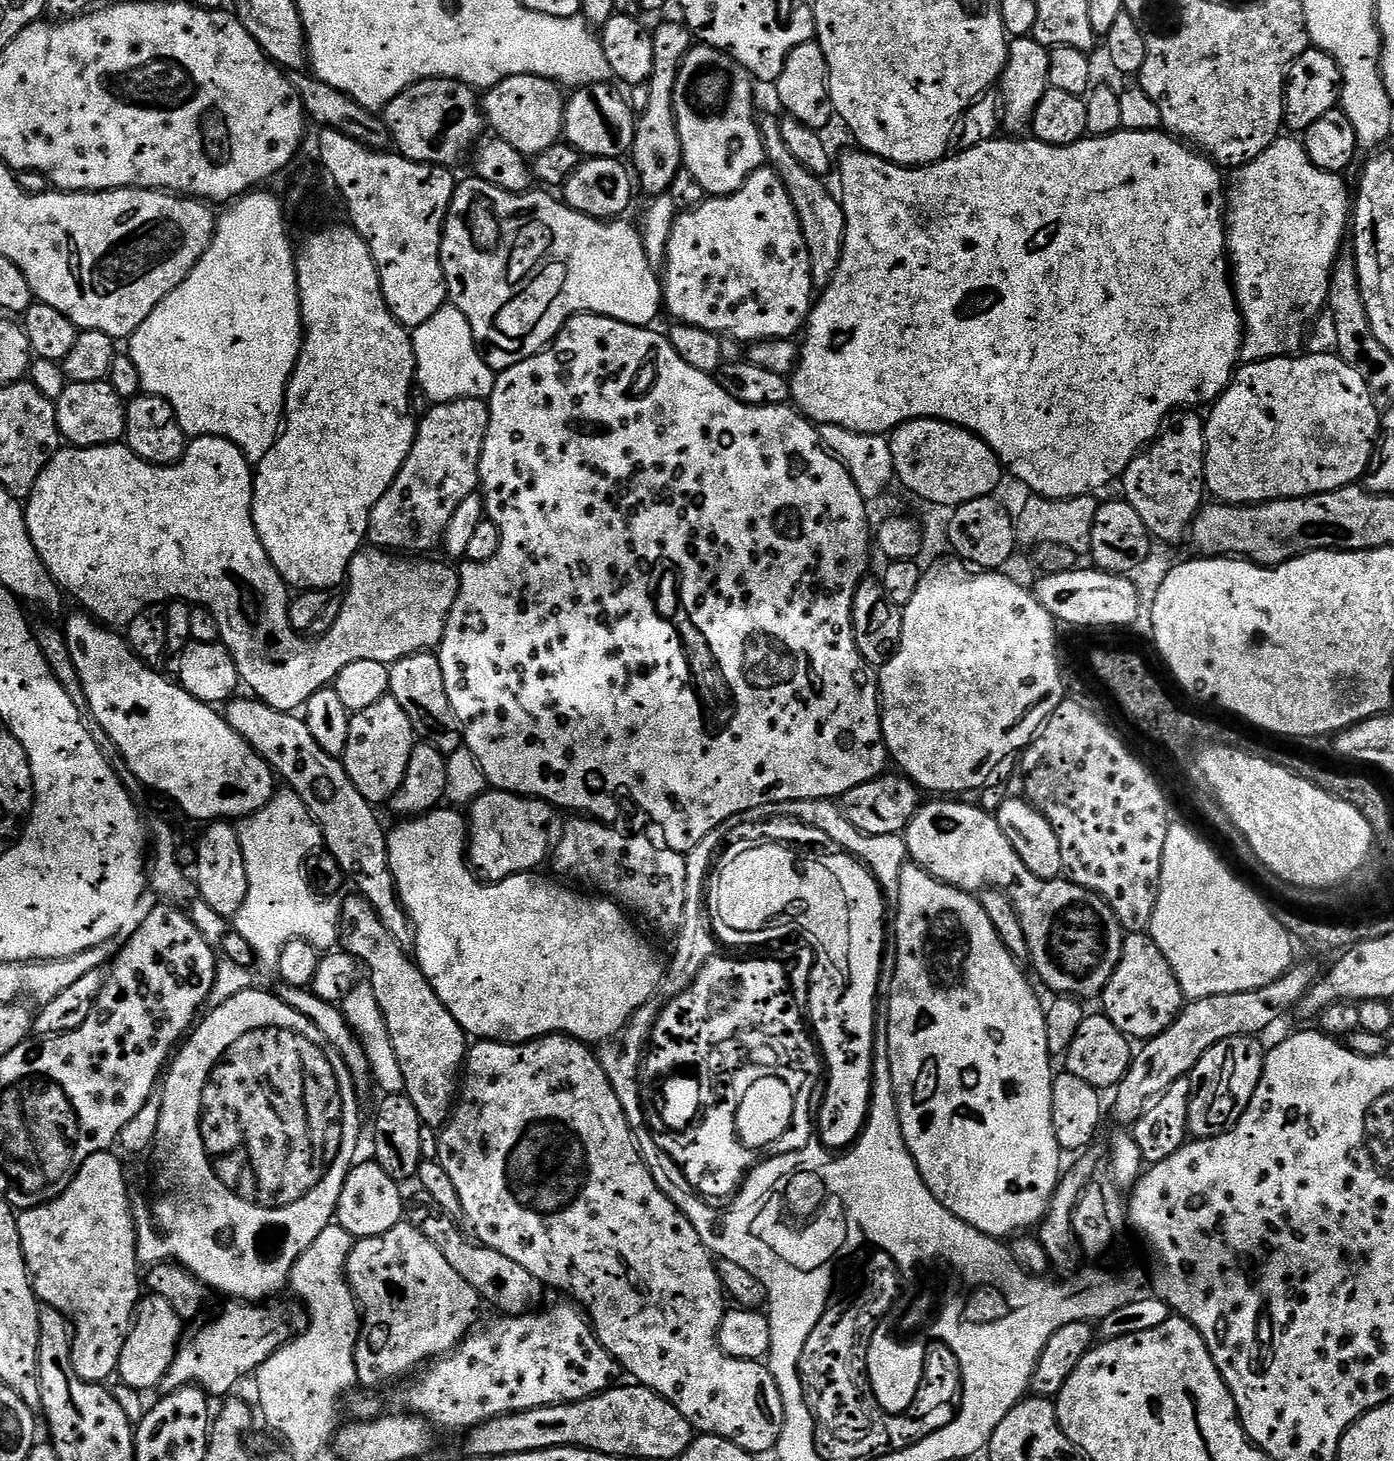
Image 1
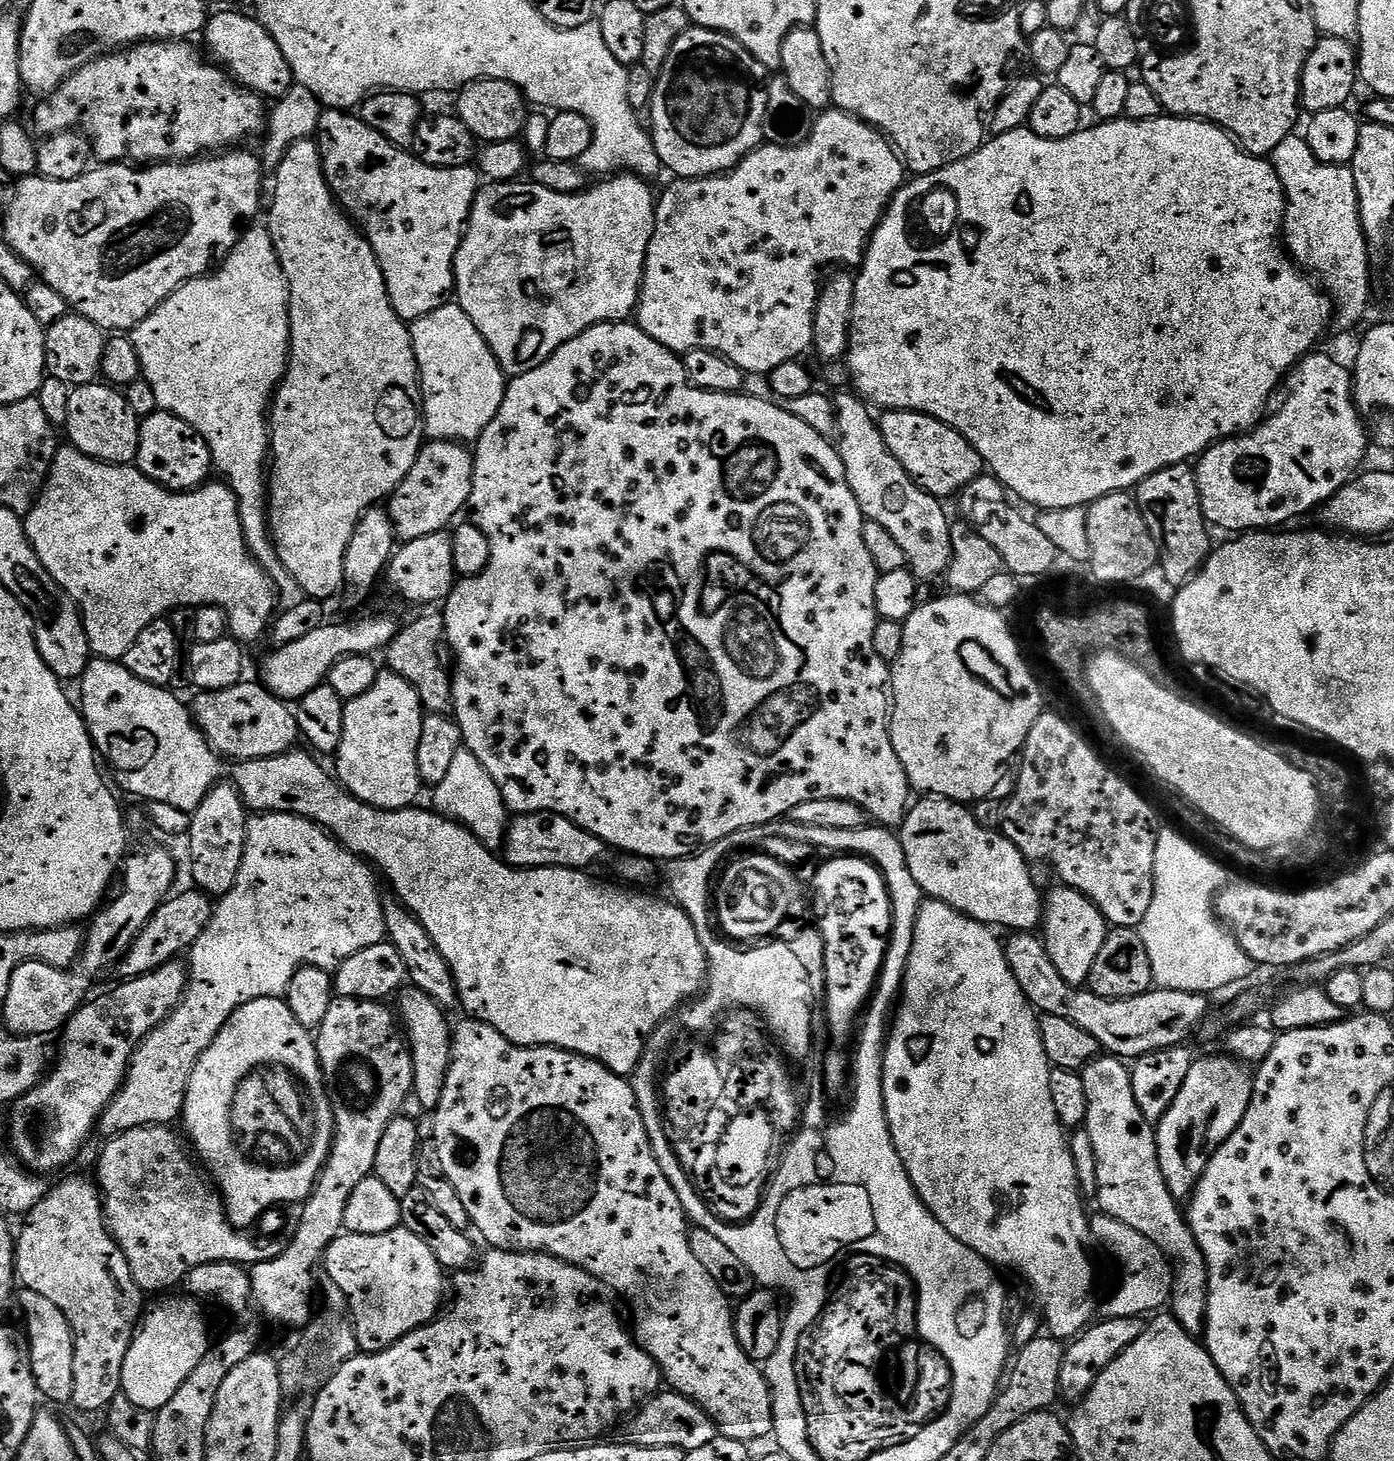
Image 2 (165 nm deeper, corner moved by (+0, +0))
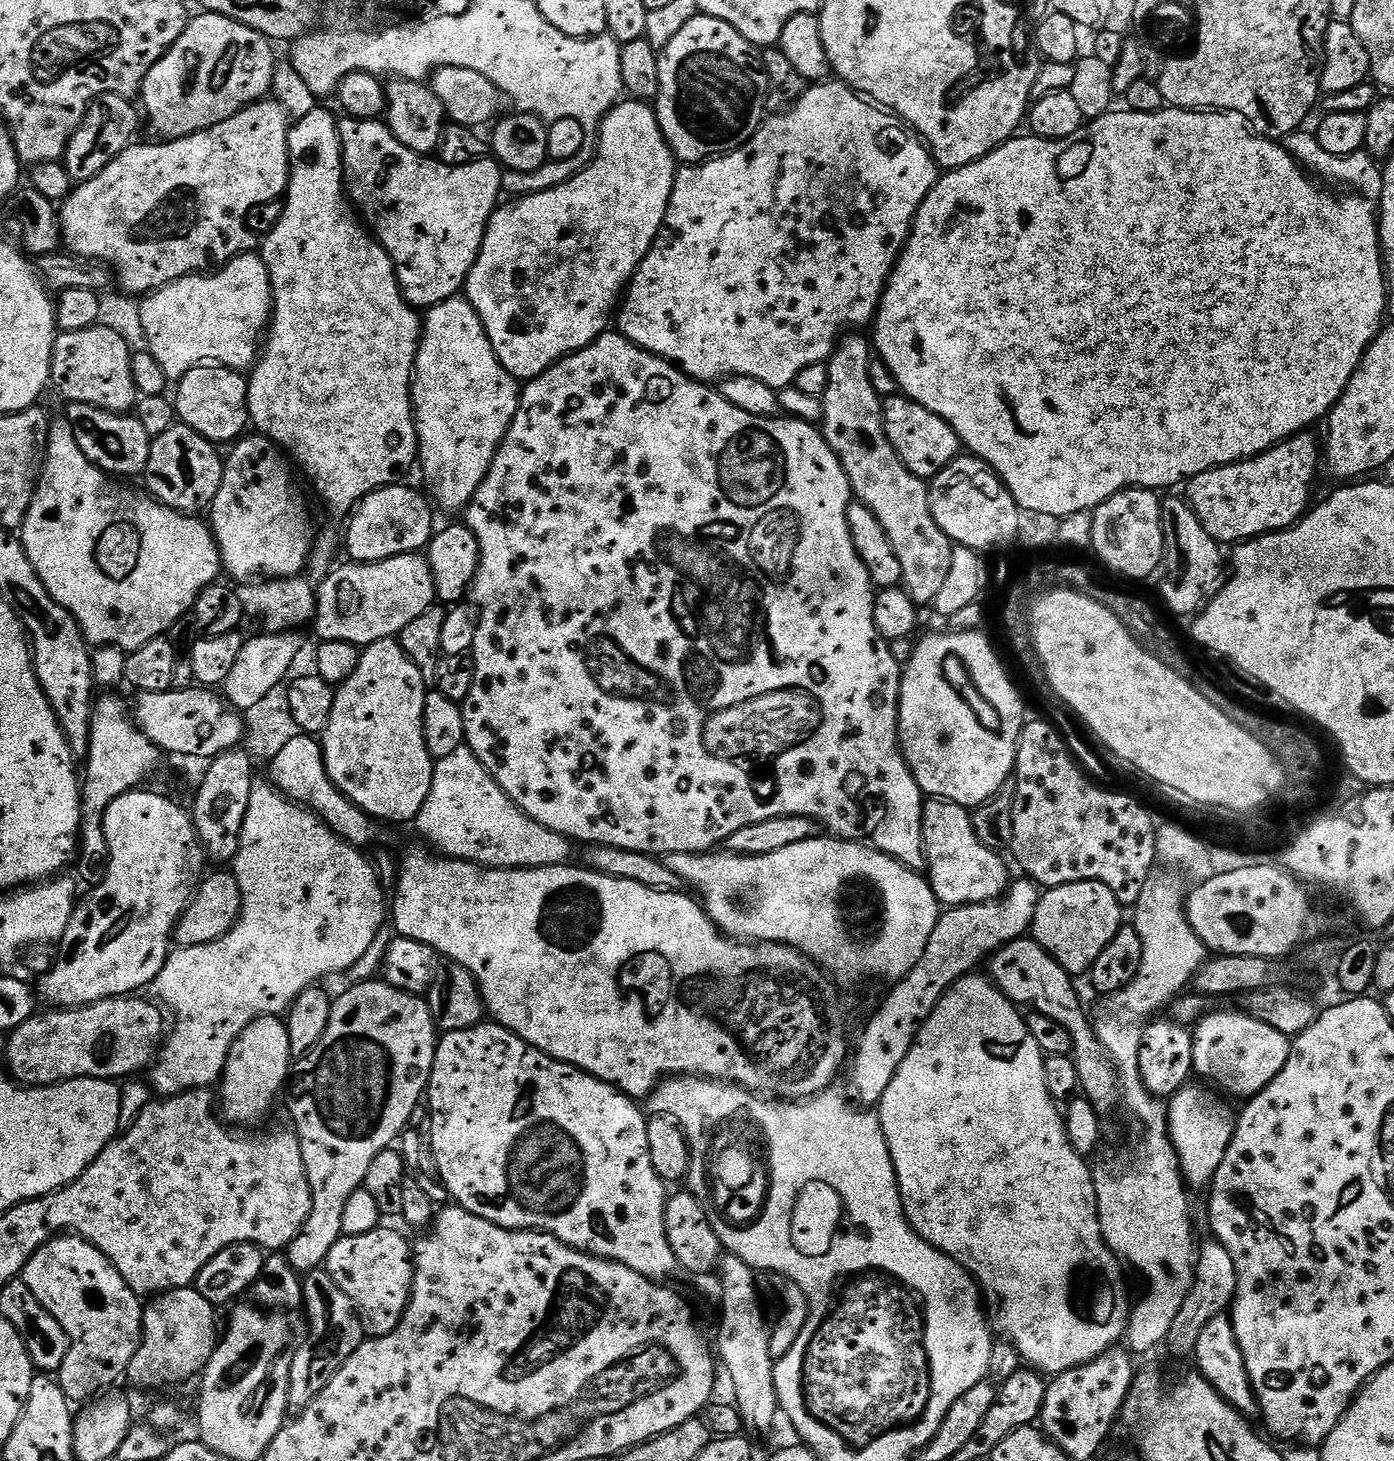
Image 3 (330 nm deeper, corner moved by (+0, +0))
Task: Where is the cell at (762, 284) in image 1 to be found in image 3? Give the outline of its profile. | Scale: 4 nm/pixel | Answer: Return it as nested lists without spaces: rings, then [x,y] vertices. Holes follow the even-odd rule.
[[[829,78],[823,82],[813,83],[811,86],[805,87],[804,93],[796,99],[791,108],[769,115],[764,123],[760,125],[760,129],[752,135],[750,142],[746,142],[738,150],[728,152],[725,156],[718,156],[714,160],[705,160],[702,164],[690,164],[681,167],[677,171],[674,190],[670,194],[666,218],[662,222],[660,232],[654,243],[652,243],[651,250],[646,254],[646,258],[637,266],[636,273],[632,275],[632,279],[622,297],[622,303],[619,305],[619,331],[627,340],[637,344],[639,348],[645,348],[653,356],[660,356],[664,360],[675,364],[681,372],[691,376],[693,380],[719,382],[726,376],[745,376],[746,378],[758,378],[758,382],[766,382],[766,386],[777,390],[793,387],[798,374],[802,374],[802,370],[806,370],[806,366],[814,366],[827,361],[832,351],[836,349],[838,341],[845,335],[846,330],[856,330],[859,329],[856,328],[859,324],[871,325],[875,321],[876,311],[879,310],[880,300],[884,296],[884,288],[888,285],[889,278],[892,277],[893,268],[896,267],[896,259],[900,256],[904,243],[907,242],[908,236],[912,232],[912,223],[926,198],[926,194],[930,194],[930,190],[936,185],[937,179],[938,165],[931,152],[929,152],[927,144],[900,117],[893,116],[891,112],[869,102],[859,92],[854,91],[853,88],[848,87],[839,79]]]

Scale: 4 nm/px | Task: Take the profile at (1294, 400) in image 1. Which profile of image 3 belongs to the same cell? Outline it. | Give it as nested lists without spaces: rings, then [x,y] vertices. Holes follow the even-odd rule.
[[[1312,434],[1291,436],[1288,440],[1273,446],[1269,452],[1240,460],[1237,464],[1227,464],[1221,468],[1211,468],[1194,479],[1187,481],[1186,499],[1191,504],[1198,522],[1206,526],[1206,534],[1222,546],[1235,546],[1255,536],[1265,536],[1268,532],[1283,532],[1291,528],[1301,516],[1309,511],[1308,499],[1312,496],[1312,483],[1316,480],[1316,471],[1322,468],[1322,448],[1316,445]]]

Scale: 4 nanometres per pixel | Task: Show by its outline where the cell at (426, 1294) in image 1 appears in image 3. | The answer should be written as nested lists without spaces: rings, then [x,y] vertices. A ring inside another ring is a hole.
[[[387,1226],[370,1234],[340,1237],[330,1250],[326,1270],[342,1286],[346,1298],[356,1307],[363,1335],[368,1338],[393,1332],[408,1308],[412,1296],[412,1282],[416,1279],[414,1248],[404,1236],[391,1232]]]

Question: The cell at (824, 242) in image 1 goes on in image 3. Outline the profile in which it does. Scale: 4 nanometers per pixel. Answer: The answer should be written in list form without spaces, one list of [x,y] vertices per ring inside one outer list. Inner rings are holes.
[[[848,334],[837,343],[826,363],[828,366],[828,385],[823,396],[824,416],[822,431],[824,441],[834,450],[842,470],[848,475],[852,487],[853,497],[859,503],[865,504],[882,522],[882,530],[886,530],[886,538],[890,538],[890,546],[894,546],[894,554],[898,554],[898,563],[902,565],[902,587],[910,594],[910,598],[917,606],[935,605],[946,578],[950,575],[950,562],[952,561],[952,539],[934,522],[934,514],[930,514],[930,498],[928,497],[928,484],[915,476],[898,458],[894,446],[890,446],[890,438],[886,438],[884,429],[884,405],[882,397],[874,390],[870,383],[870,362],[874,359],[874,348],[869,337]]]

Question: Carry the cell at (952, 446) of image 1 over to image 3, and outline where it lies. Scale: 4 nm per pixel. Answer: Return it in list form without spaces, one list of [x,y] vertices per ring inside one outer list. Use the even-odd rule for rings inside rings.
[[[903,394],[887,397],[883,405],[884,429],[886,438],[890,438],[890,446],[894,446],[906,470],[913,472],[921,480],[931,481],[932,477],[938,475],[946,466],[950,466],[950,462],[961,455],[962,445],[958,434],[954,434],[952,427],[942,418],[938,418],[938,414],[926,410],[926,406],[909,400]]]

